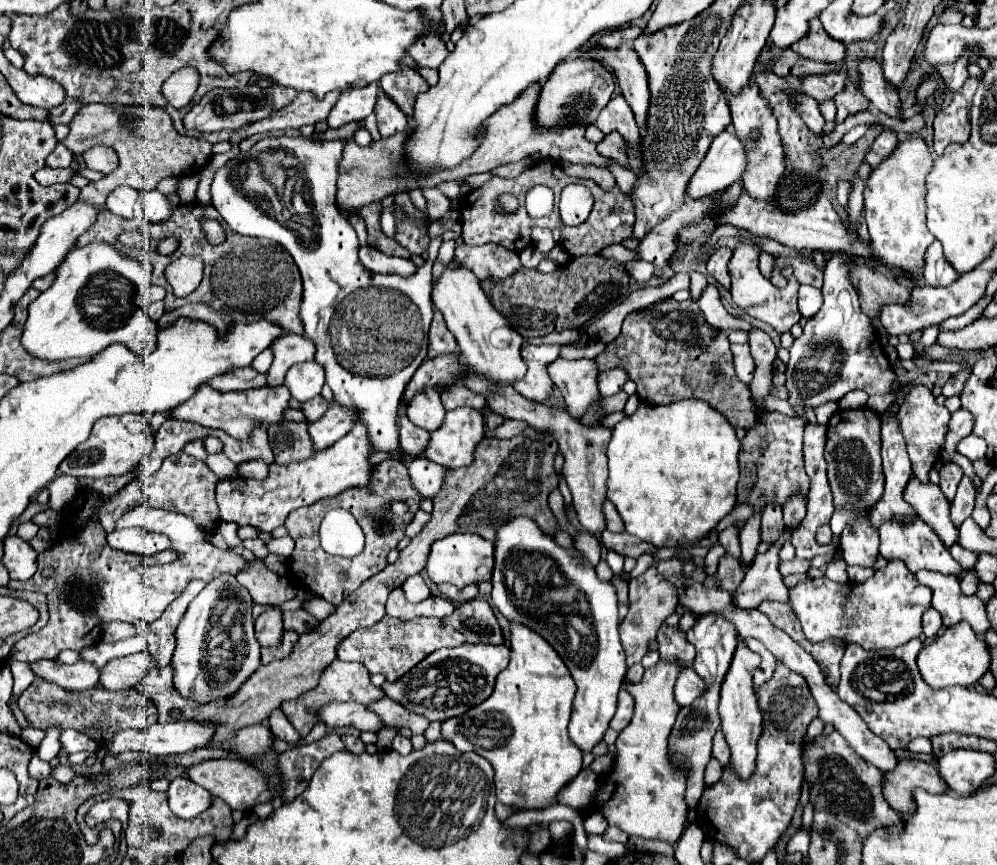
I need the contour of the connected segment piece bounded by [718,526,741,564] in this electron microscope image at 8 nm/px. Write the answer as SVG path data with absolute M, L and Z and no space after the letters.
M730 526L721 531L718 535L718 541L725 548L726 552L737 558L741 564L741 547L738 529L735 526Z

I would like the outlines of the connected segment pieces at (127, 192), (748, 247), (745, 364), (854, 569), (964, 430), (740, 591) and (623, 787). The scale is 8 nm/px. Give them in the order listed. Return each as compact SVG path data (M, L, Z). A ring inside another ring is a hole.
M119 186L115 188L109 198L107 198L107 208L117 214L117 216L123 216L123 218L133 218L133 206L139 198L139 192L133 190L133 188L127 188L127 186Z
M741 242L731 260L729 260L729 274L731 274L731 296L733 302L749 316L763 320L771 324L779 334L789 332L793 324L801 320L799 310L797 310L797 280L793 274L792 268L787 266L781 269L781 273L787 279L787 285L784 288L775 288L761 272L759 272L759 246L753 242Z
M731 344L731 352L733 352L733 366L737 372L737 378L743 384L751 384L755 364L753 364L753 358L749 354L749 346L747 344Z
M848 566L847 573L851 583L863 583L865 580L871 578L875 573L872 568L864 568L860 566Z
M959 408L957 412L953 412L953 414L951 414L951 420L949 420L949 432L947 432L947 440L945 440L945 446L943 446L941 456L943 456L945 460L953 460L955 464L959 464L959 466L963 468L963 472L965 472L967 476L971 476L971 478L975 480L975 486L979 488L979 486L981 486L981 478L975 476L973 466L971 466L971 460L965 458L965 456L961 456L961 454L955 450L955 448L957 448L957 442L959 442L961 438L965 438L967 434L971 434L971 430L973 430L973 418L971 418L971 414L965 412L965 408Z
M783 534L765 554L757 554L753 566L747 570L743 582L737 586L733 594L733 604L741 610L757 609L763 601L787 602L787 586L783 584L783 576L777 570L779 564L779 548L781 542L787 540L789 534Z
M659 660L653 668L647 668L643 678L635 684L623 680L623 690L635 698L635 714L631 724L619 734L615 746L615 766L609 772L609 780L599 782L595 772L581 770L575 780L571 780L559 792L559 804L571 806L581 812L601 810L611 826L621 826L623 832L647 840L665 840L675 844L687 820L687 802L685 802L685 780L687 768L683 764L671 762L669 756L669 734L675 724L679 704L673 700L671 684L679 668L675 662ZM621 744L621 754L619 754Z

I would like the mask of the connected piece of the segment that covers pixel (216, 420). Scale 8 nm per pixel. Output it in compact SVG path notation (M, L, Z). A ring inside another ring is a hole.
M201 384L189 400L185 400L183 404L171 410L171 418L197 422L209 428L221 428L237 440L247 440L255 424L281 424L283 422L283 410L289 404L289 396L285 394L285 390L287 390L285 386L277 386L277 388L263 386L255 390L241 390L241 392L219 392L207 384Z

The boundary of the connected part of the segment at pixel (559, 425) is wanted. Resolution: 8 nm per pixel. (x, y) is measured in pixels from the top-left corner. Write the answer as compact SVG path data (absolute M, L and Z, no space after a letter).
M465 366L459 382L469 388L475 394L485 396L487 406L497 412L499 416L503 416L505 420L523 420L539 430L547 430L555 436L555 440L559 442L559 450L565 456L565 464L563 464L563 476L567 480L567 486L573 494L573 510L577 512L577 520L579 524L591 532L591 534L601 534L605 530L605 516L601 510L601 504L605 500L605 492L607 492L607 444L611 438L611 430L603 428L603 426L581 426L565 408L553 408L553 406L545 406L545 404L537 404L531 402L527 398L523 398L519 392L515 392L511 386L497 386L491 380L487 380L483 374L477 374L471 366Z

